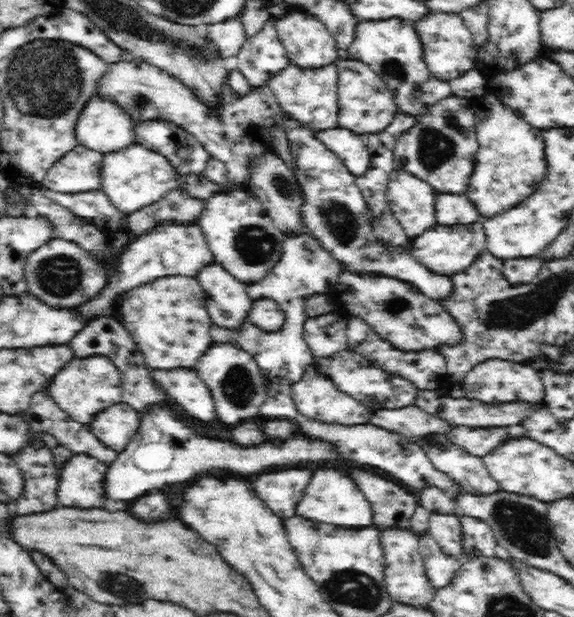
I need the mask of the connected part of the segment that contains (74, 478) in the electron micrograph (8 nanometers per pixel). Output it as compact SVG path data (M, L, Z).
M86 453L73 454L62 464L58 498L61 506L98 508L106 502L101 484L107 464Z

